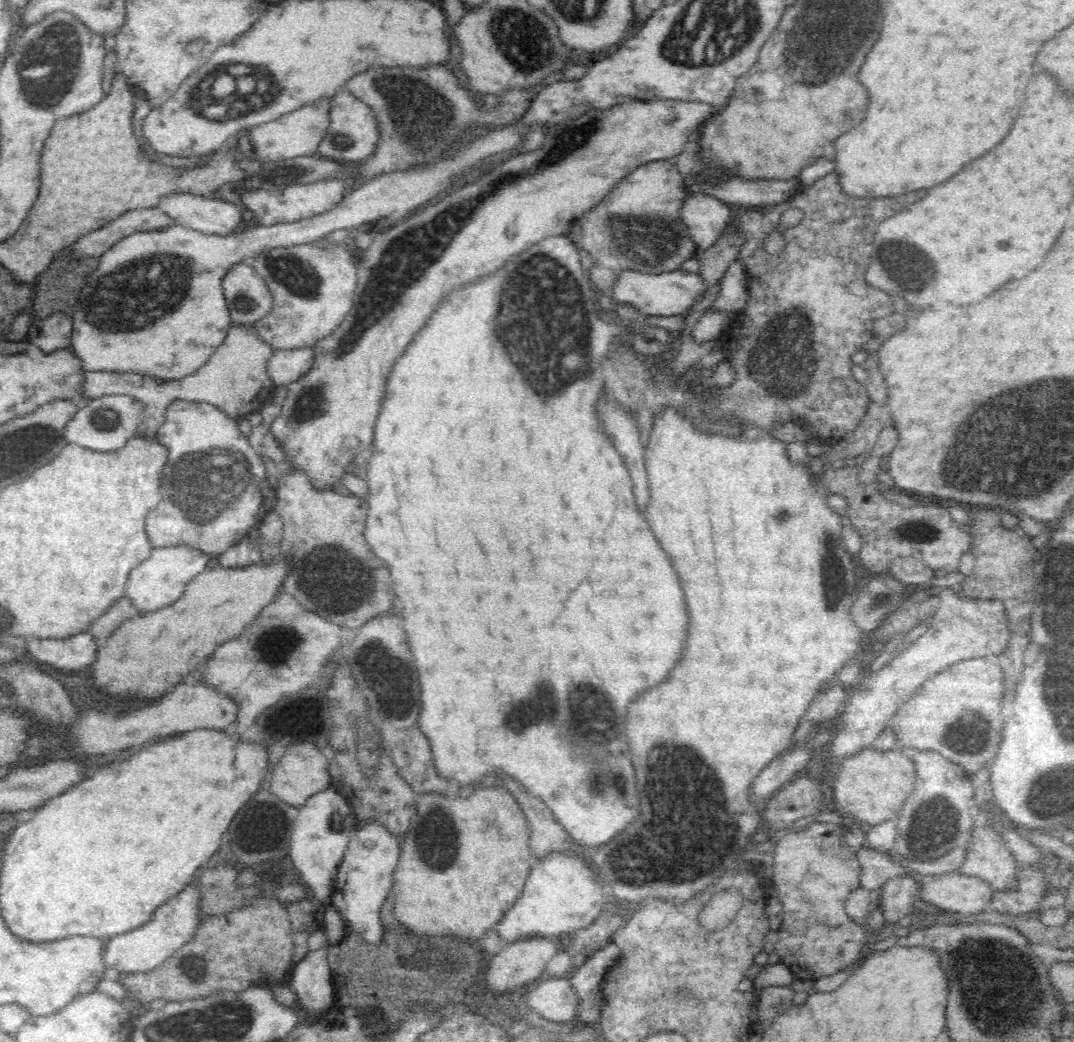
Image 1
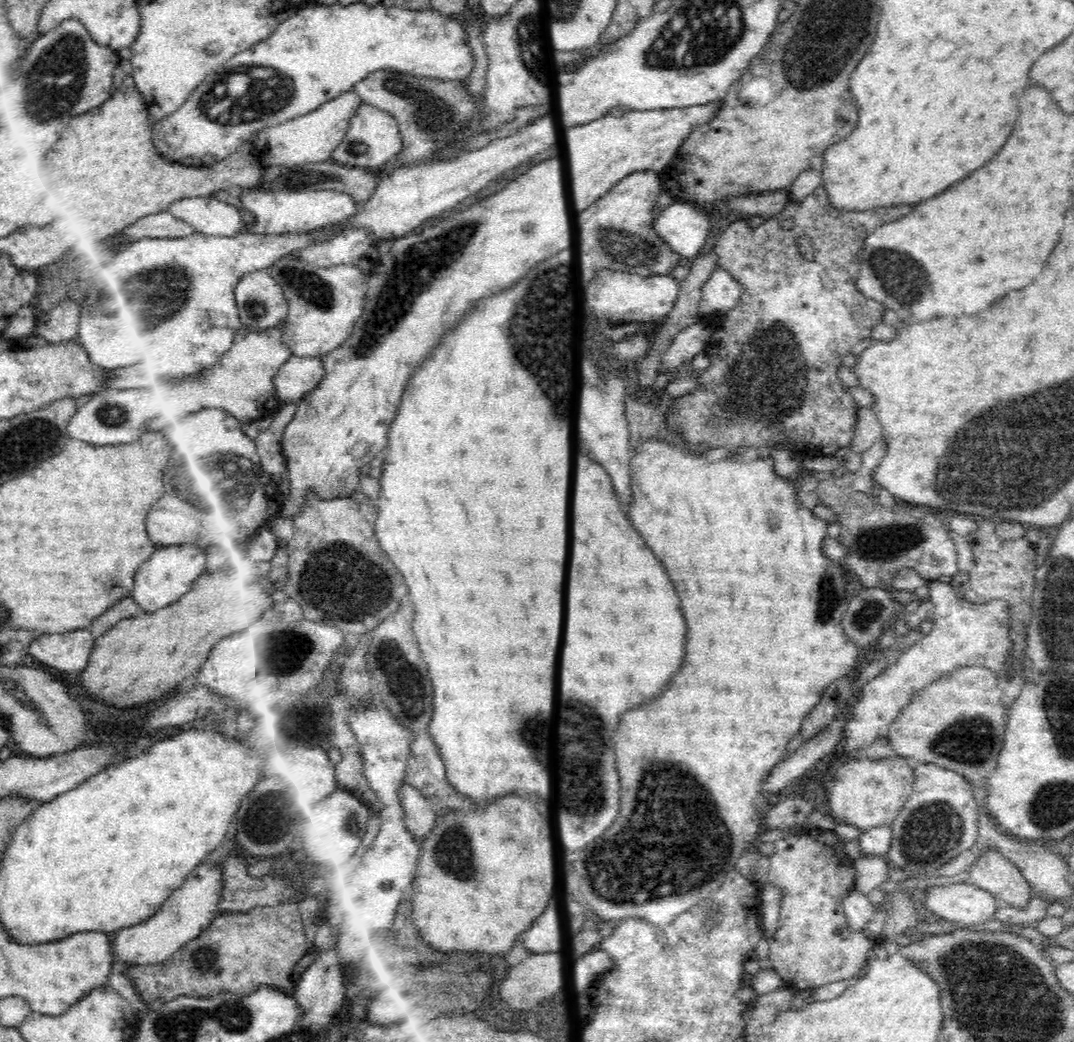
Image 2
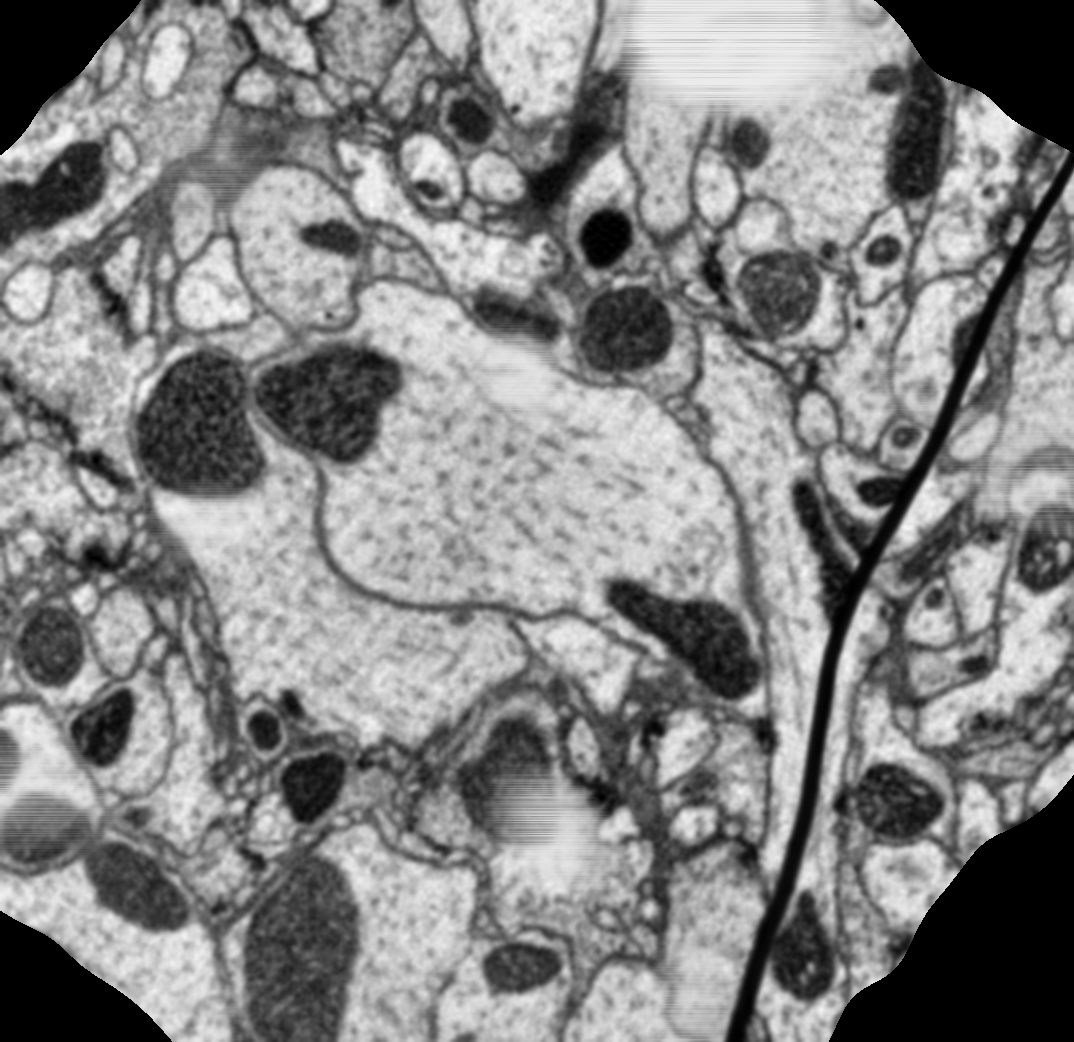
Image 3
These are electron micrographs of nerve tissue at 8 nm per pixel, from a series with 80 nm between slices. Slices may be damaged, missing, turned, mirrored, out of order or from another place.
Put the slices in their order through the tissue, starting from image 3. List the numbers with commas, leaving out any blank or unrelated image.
3, 2, 1

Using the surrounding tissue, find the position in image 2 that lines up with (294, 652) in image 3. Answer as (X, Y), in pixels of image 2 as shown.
(782, 643)

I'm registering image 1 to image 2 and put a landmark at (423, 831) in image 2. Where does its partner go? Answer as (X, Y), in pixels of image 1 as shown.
(406, 825)

